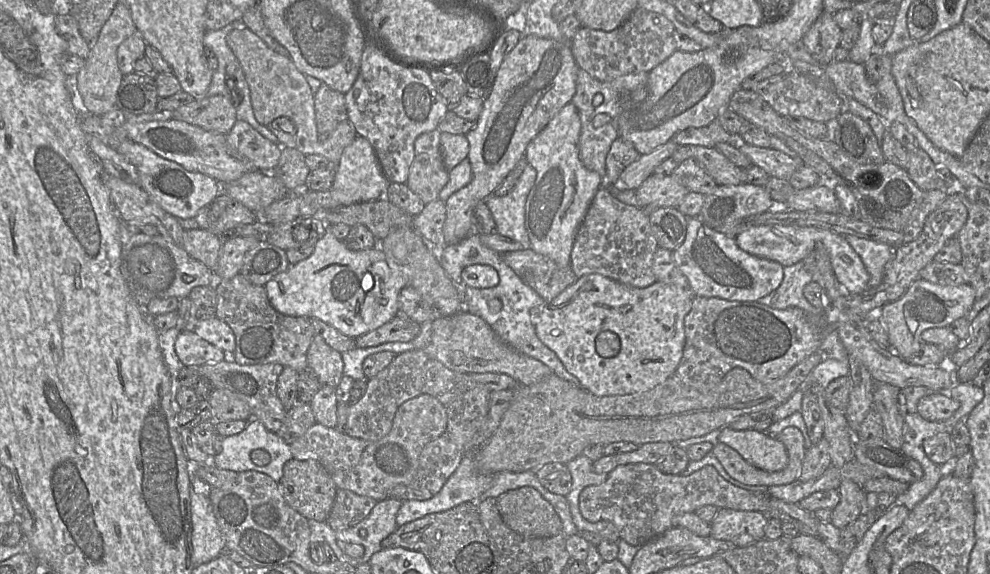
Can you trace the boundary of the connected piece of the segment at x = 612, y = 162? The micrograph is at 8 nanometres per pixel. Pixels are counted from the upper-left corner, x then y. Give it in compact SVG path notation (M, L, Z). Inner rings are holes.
M617 138L607 153L605 174L601 178L600 189L612 190L612 185L624 169L639 157L640 154L632 143L623 138Z

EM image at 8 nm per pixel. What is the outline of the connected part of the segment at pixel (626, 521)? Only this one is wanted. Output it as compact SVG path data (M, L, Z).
M653 464L618 465L599 485L584 488L579 495L579 510L589 522L612 522L619 537L628 544L640 547L672 527L675 515L695 512L702 506L770 513L770 496L738 488L726 481L712 466L688 475L662 473Z

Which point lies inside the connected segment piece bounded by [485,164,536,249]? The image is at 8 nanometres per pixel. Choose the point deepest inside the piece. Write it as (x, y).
(508, 211)

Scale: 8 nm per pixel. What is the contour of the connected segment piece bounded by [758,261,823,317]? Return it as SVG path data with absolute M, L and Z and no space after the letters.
M803 262L784 266L783 272L780 286L758 301L775 309L796 307L812 317L821 317L823 310L810 304L803 294L805 286L813 281L811 273L805 268Z

